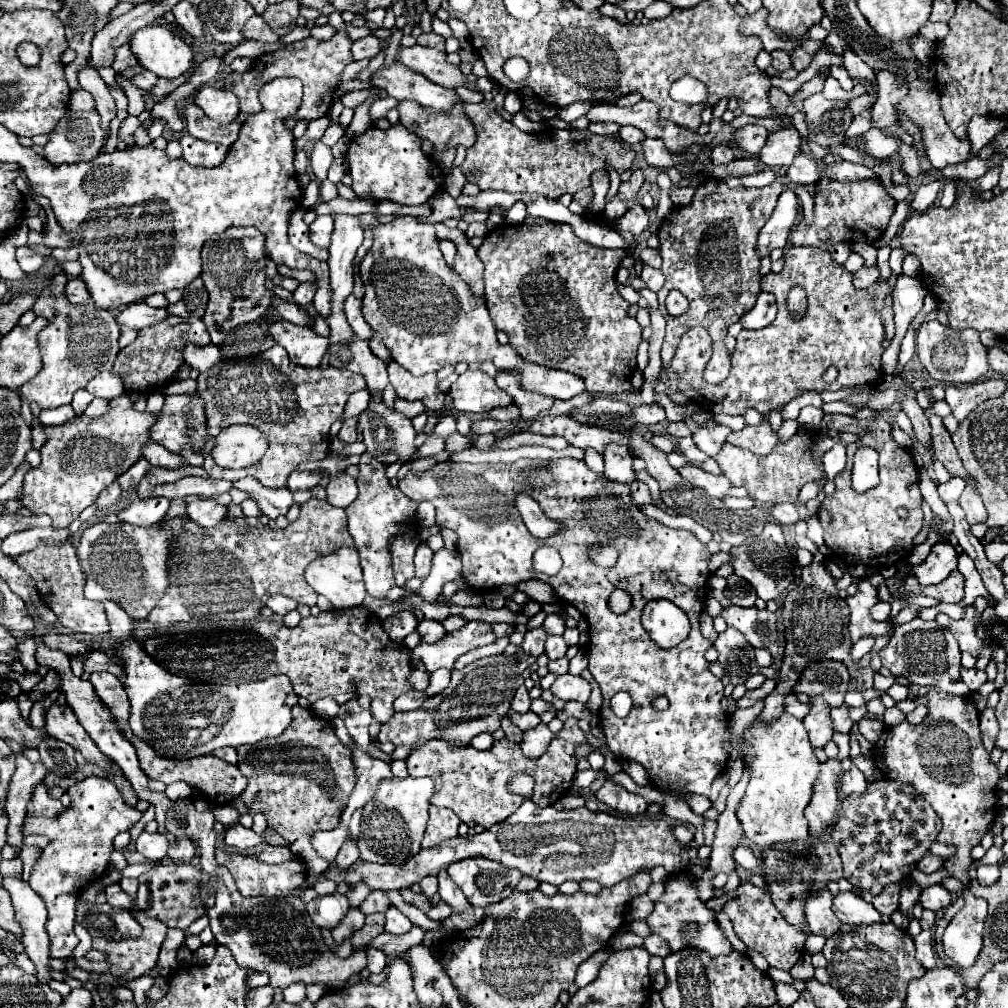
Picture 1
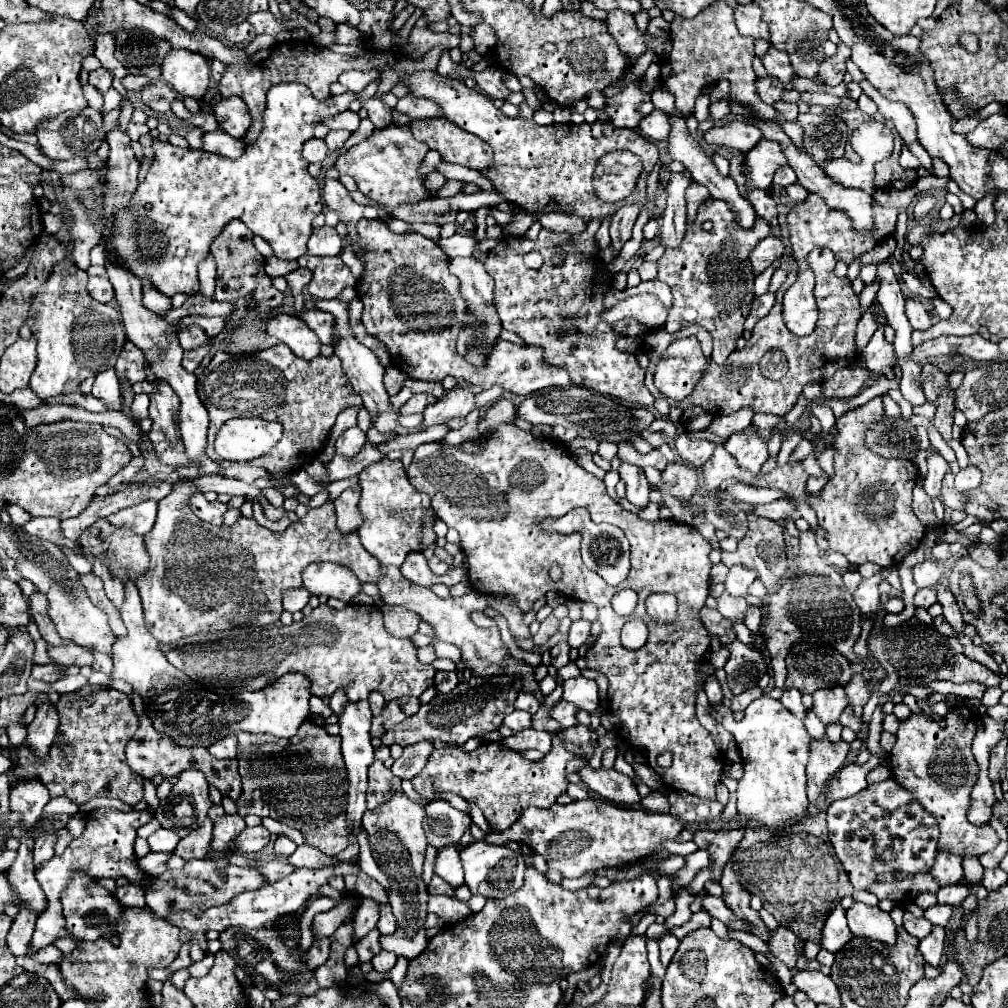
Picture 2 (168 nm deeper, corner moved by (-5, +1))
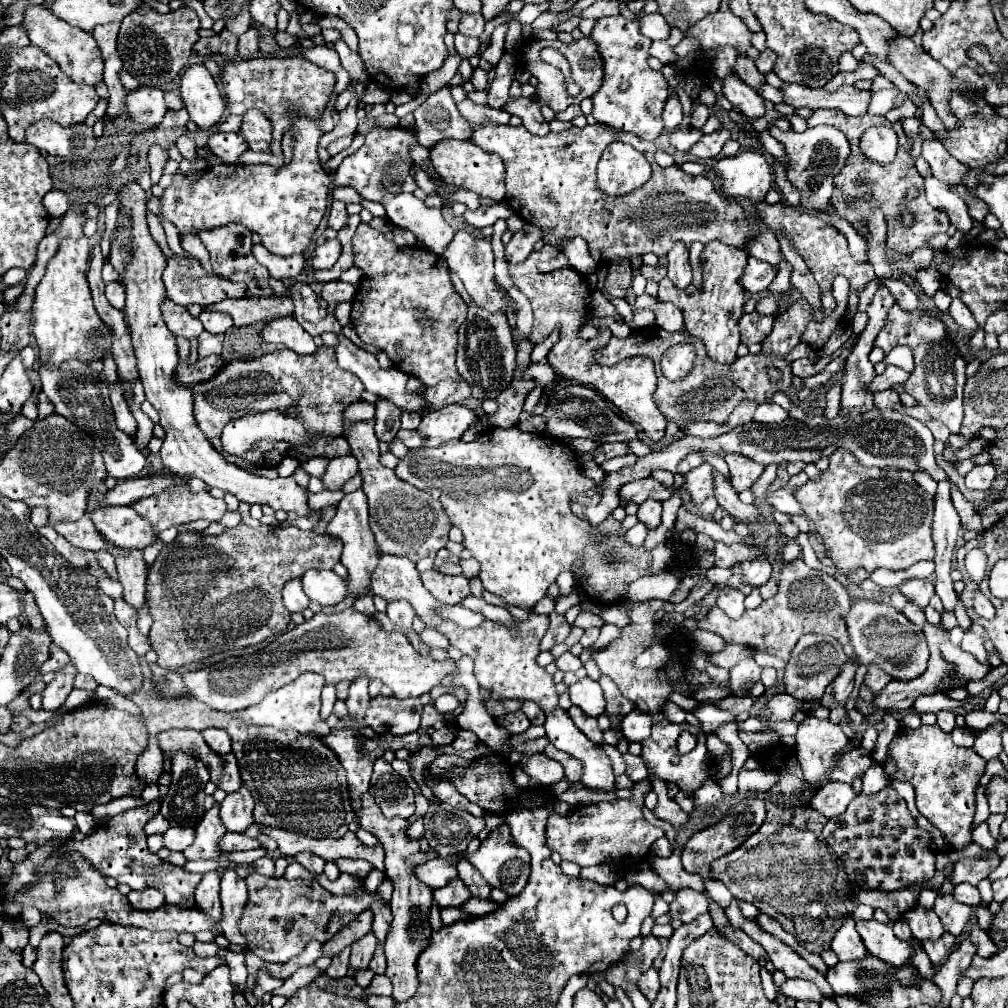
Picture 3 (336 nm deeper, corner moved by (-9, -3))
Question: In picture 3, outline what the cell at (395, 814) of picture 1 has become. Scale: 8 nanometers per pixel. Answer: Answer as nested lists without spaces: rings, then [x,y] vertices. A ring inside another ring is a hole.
[[[366,792],[366,796],[362,796],[362,802],[364,804],[362,804],[360,824],[364,830],[368,830],[370,834],[374,834],[380,840],[380,844],[386,852],[386,856],[384,856],[386,878],[394,884],[394,894],[390,900],[394,920],[392,920],[392,928],[384,942],[384,952],[386,952],[386,962],[388,962],[386,976],[392,980],[392,986],[394,986],[392,998],[396,1002],[402,1002],[416,992],[416,986],[418,986],[416,960],[430,944],[432,928],[430,928],[428,920],[430,920],[430,908],[432,908],[432,888],[418,880],[418,876],[414,872],[418,866],[410,862],[410,856],[420,852],[420,840],[412,840],[406,834],[410,828],[410,822],[400,816],[396,816],[396,818],[382,816],[382,810],[374,802],[372,794],[368,794],[368,792]]]

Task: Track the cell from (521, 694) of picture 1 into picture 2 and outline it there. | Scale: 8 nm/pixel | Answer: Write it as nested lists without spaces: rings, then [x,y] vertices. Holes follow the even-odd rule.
[[[522,692],[522,694],[518,694],[518,700],[516,700],[514,706],[516,706],[518,710],[526,710],[526,712],[530,712],[530,714],[536,714],[538,708],[540,708],[540,702],[536,700],[534,694]]]

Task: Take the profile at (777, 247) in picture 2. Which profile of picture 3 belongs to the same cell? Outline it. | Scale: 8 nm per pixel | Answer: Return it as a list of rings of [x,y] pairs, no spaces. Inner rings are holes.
[[[748,258],[748,266],[742,274],[742,286],[744,290],[756,294],[756,292],[762,292],[768,288],[768,284],[774,280],[776,276],[776,266],[770,264],[770,262],[762,262],[762,260],[756,260],[756,258]]]

